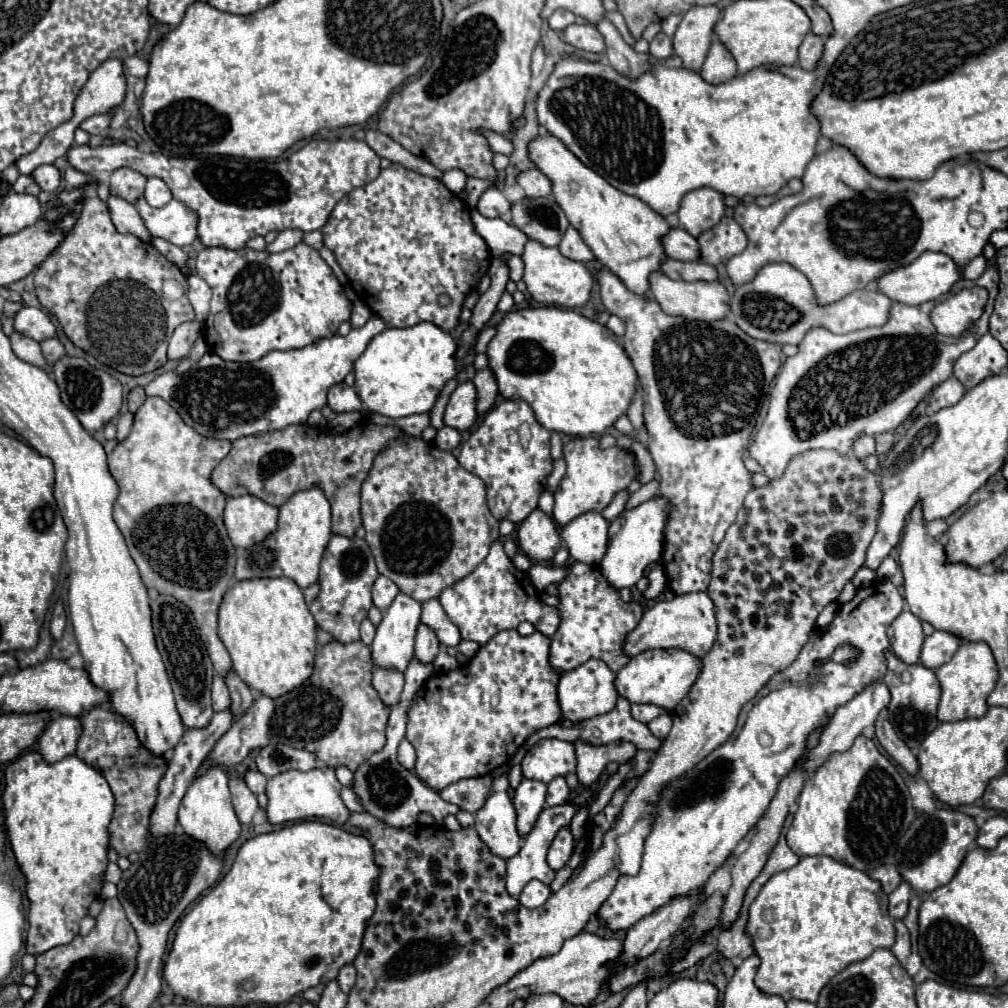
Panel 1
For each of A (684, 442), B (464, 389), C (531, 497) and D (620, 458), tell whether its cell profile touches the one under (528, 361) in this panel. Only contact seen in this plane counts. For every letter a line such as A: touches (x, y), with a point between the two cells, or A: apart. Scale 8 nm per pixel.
A: touches (630, 359)
B: apart
C: touches (530, 408)
D: touches (583, 436)

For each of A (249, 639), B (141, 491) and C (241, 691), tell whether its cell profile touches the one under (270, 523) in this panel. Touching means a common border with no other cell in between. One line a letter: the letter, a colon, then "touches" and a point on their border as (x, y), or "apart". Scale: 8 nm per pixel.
A: apart
B: touches (225, 526)
C: apart

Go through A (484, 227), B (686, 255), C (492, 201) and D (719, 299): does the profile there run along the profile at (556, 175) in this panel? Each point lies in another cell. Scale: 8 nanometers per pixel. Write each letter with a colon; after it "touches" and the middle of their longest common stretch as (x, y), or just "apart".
A: apart
B: touches (664, 244)
C: apart
D: touches (649, 282)

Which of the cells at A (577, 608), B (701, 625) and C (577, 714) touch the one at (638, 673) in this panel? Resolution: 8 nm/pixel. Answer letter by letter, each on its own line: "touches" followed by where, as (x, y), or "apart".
A: touches (624, 665)
B: touches (667, 648)
C: touches (615, 685)

